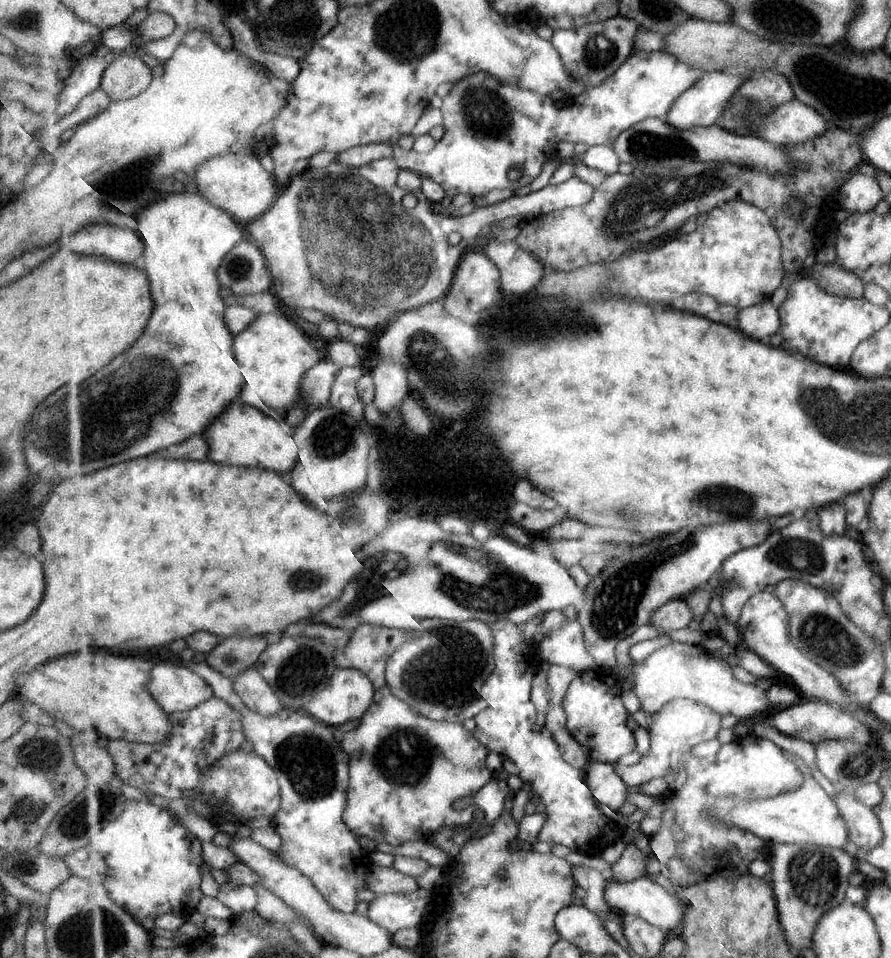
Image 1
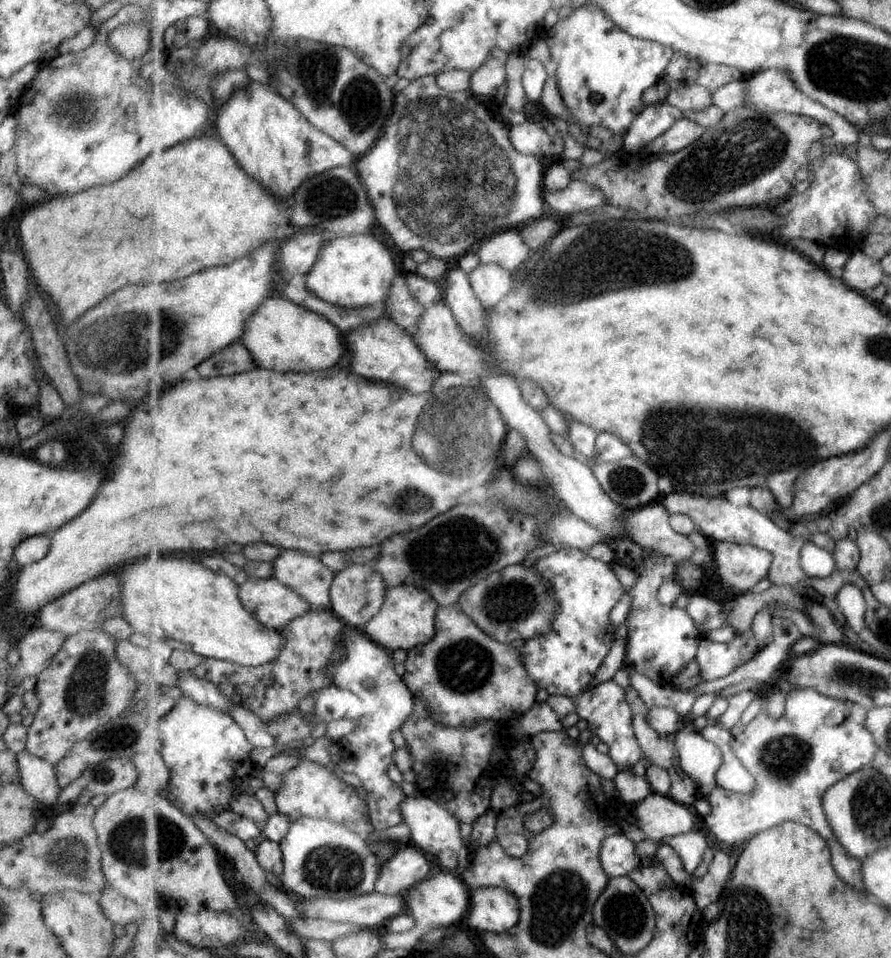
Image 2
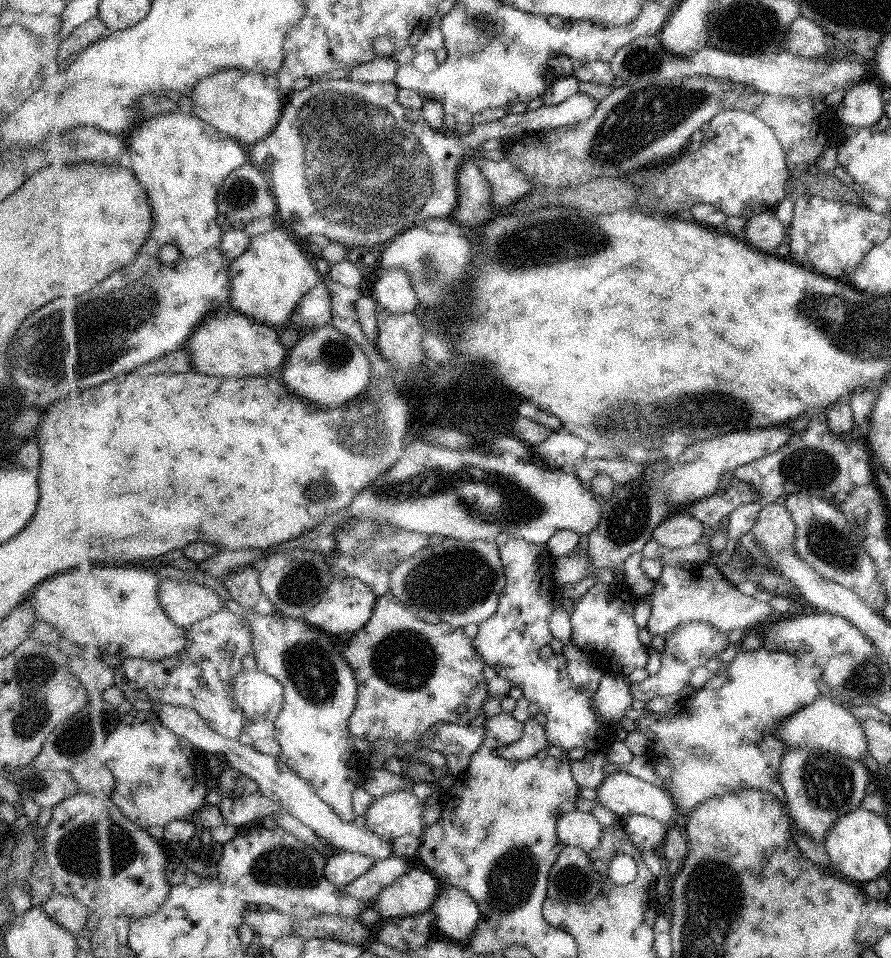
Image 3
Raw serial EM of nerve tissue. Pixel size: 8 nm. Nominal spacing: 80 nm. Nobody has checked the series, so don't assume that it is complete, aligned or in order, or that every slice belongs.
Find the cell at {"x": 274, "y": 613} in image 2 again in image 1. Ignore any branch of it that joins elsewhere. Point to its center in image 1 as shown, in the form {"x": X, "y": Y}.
{"x": 179, "y": 689}

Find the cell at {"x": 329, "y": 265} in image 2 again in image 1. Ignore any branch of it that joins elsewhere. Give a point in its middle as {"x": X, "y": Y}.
{"x": 271, "y": 357}

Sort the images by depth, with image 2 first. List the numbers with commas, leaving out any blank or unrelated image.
2, 3, 1

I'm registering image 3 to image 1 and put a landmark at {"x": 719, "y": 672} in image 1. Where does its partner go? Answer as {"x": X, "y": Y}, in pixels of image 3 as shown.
{"x": 730, "y": 586}

